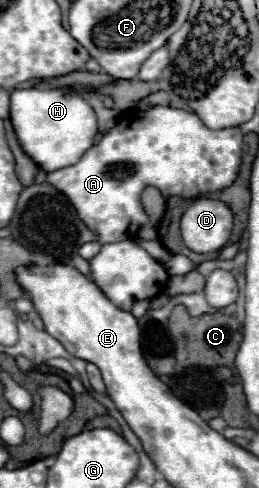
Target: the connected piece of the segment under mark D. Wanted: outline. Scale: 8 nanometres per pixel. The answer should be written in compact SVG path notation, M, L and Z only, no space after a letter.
M199 196L181 218L181 236L193 252L221 250L233 230L233 212L229 204Z

